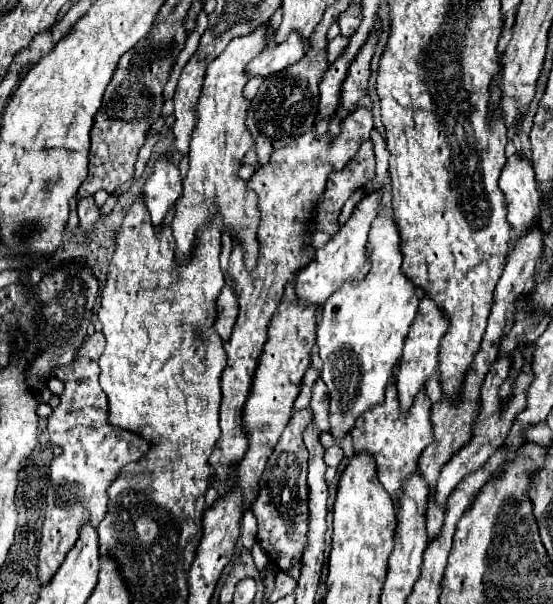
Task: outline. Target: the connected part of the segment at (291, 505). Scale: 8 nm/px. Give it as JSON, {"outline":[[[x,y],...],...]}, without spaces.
{"outline":[[[309,408],[293,414],[291,422],[283,430],[275,452],[267,460],[267,468],[263,472],[263,480],[259,480],[259,496],[251,510],[257,518],[259,532],[257,542],[265,554],[269,554],[271,562],[287,572],[301,562],[303,550],[307,546],[307,530],[309,530],[309,486],[307,486],[307,448],[303,444],[303,430],[313,420],[313,412]]]}

